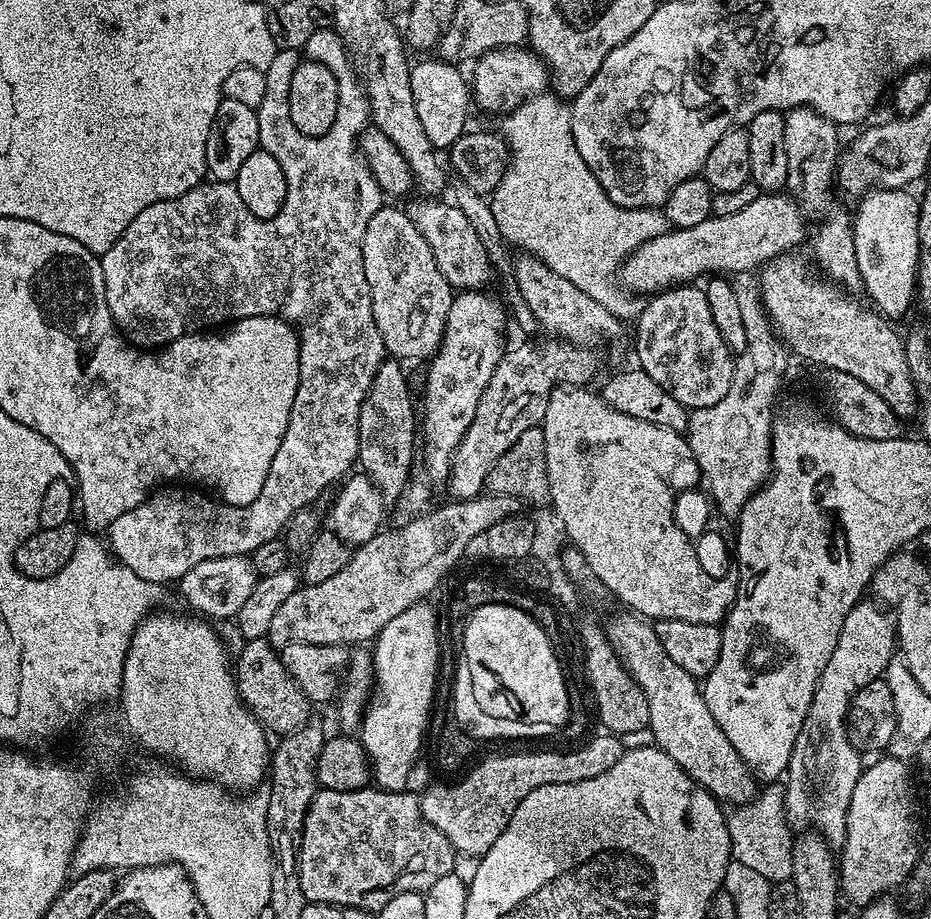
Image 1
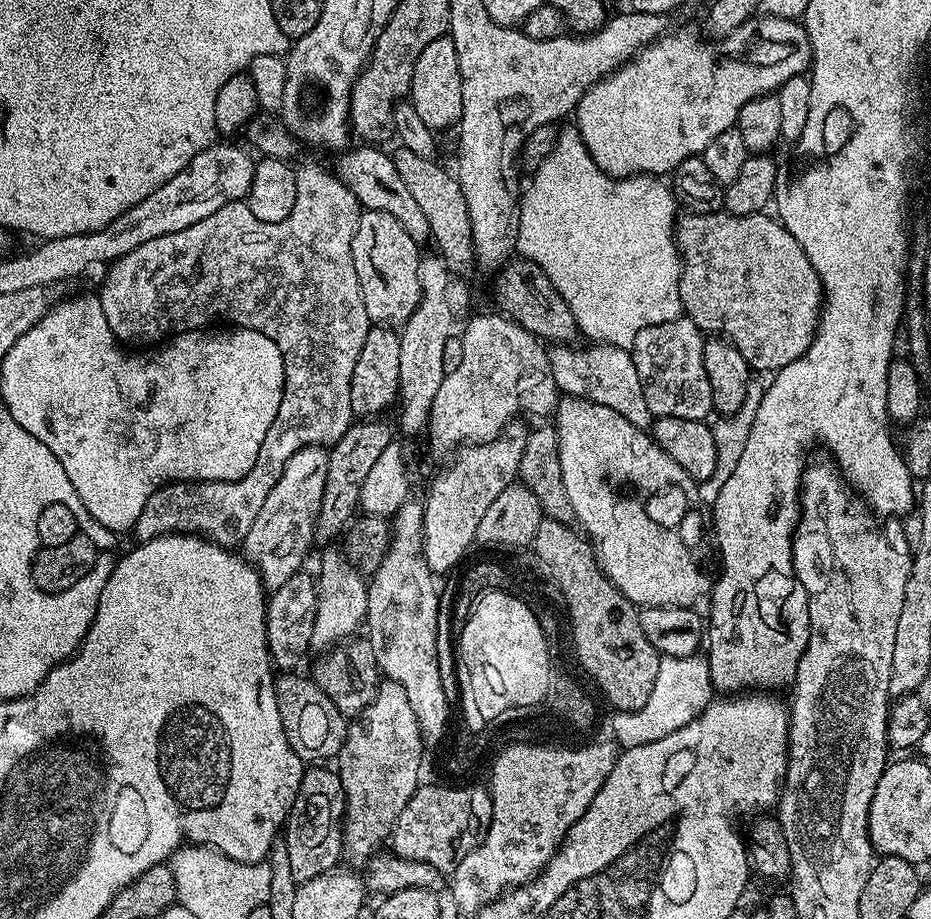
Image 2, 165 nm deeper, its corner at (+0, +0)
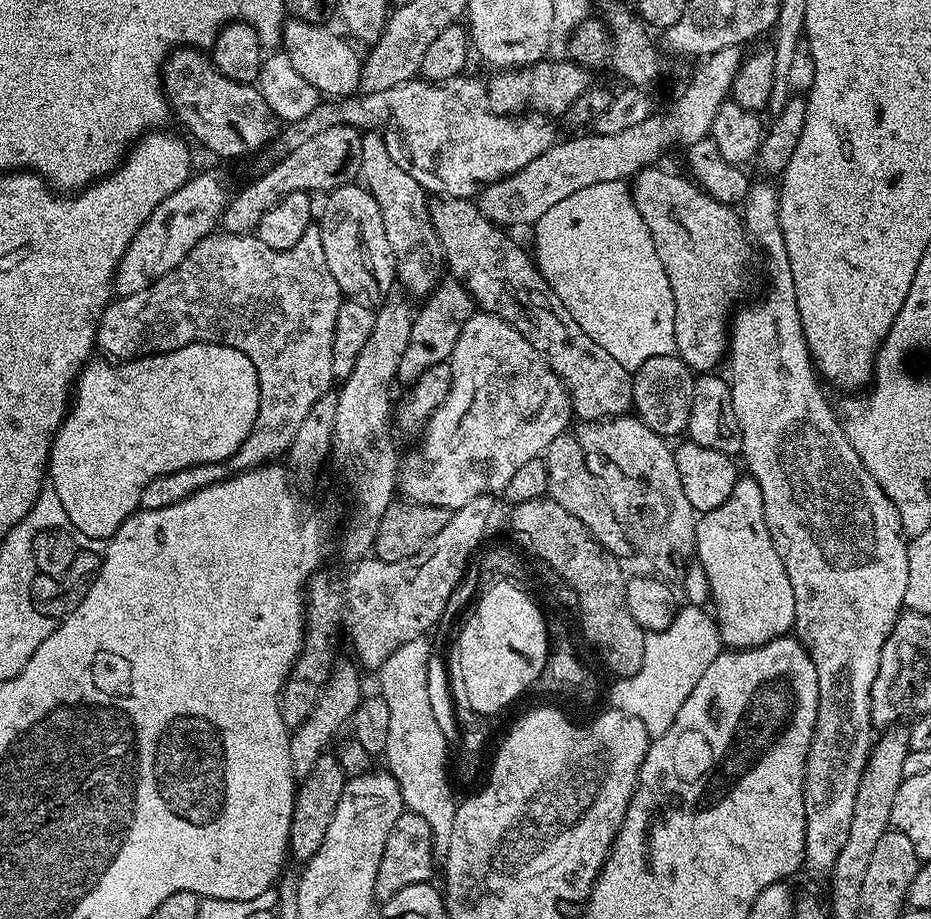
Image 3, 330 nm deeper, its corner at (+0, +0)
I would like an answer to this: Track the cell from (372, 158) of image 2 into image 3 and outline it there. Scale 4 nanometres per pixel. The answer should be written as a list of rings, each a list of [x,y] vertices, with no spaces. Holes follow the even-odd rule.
[[[174,48],[162,65],[162,83],[164,94],[168,97],[171,115],[176,116],[188,127],[187,135],[197,140],[204,148],[209,148],[216,156],[225,156],[232,160],[235,156],[244,156],[247,152],[256,152],[276,139],[278,121],[272,115],[270,106],[266,106],[266,98],[262,98],[256,84],[243,84],[226,78],[216,69],[216,65],[199,48]]]

